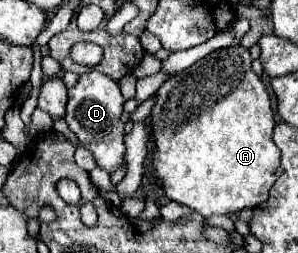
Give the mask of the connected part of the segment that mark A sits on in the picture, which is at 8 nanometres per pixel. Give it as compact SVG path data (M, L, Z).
M243 45L213 51L165 81L159 89L157 103L151 109L151 119L155 139L153 175L161 181L161 187L171 201L187 205L203 217L257 207L267 199L271 185L281 175L281 151L273 143L275 115L271 97L261 77L251 69L251 55Z

